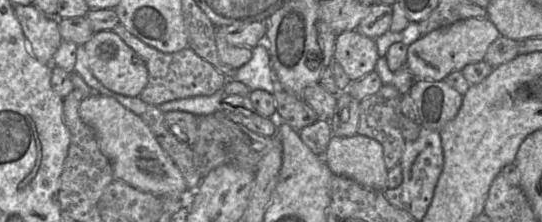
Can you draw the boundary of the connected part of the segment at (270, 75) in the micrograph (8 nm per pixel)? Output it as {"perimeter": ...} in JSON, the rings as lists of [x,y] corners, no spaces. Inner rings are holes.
{"perimeter":[[[265,40],[252,48],[251,59],[235,70],[232,79],[244,83],[251,91],[265,90],[274,95],[277,84]]]}

